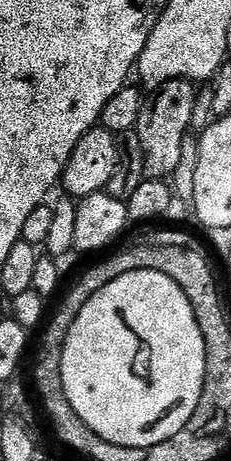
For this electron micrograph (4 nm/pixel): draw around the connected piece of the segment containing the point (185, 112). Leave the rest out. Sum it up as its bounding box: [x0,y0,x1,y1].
[135,80,198,180]

